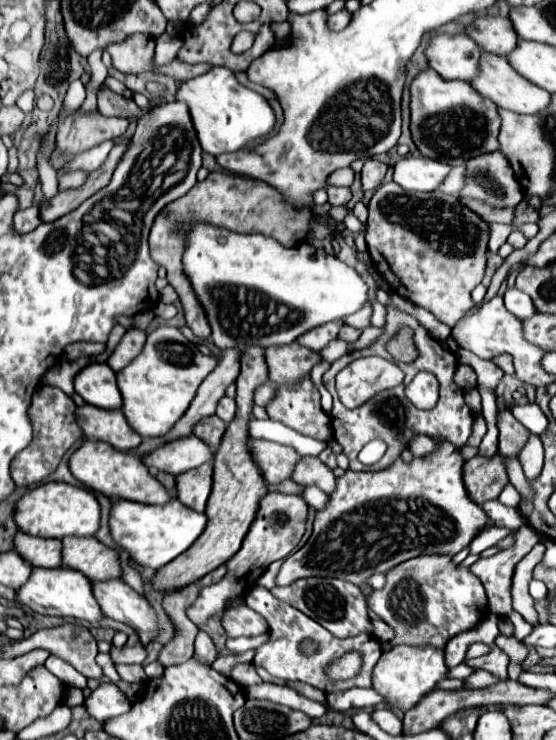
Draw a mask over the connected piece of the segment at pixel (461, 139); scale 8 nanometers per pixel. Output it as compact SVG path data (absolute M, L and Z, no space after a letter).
M424 68L410 84L410 132L422 156L460 166L474 156L498 150L500 116L496 104L478 96L468 82L444 80L436 70Z

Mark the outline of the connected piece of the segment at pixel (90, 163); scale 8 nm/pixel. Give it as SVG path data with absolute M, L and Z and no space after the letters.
M110 140L100 142L100 144L94 146L92 150L86 150L86 152L82 152L82 154L74 154L60 172L66 174L66 172L82 170L82 172L90 174L92 170L96 170L96 168L100 168L100 166L104 164L104 160L106 160L106 156L108 156L110 150L112 150L112 142L110 142Z

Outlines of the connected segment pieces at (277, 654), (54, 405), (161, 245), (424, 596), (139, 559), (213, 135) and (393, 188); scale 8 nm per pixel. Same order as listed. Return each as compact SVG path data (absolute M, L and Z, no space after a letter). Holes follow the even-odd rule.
M256 586L256 588L252 588L252 590L248 592L246 604L248 604L252 610L260 612L260 614L266 618L268 626L270 626L270 638L268 638L268 642L264 642L262 646L258 646L258 648L256 648L256 654L254 654L254 658L252 658L252 662L254 662L256 666L264 666L264 670L266 670L268 674L272 674L272 676L276 676L276 678L282 678L282 680L290 680L290 682L300 680L300 682L312 684L314 688L322 690L324 694L336 692L336 690L348 690L348 688L354 688L354 686L358 686L358 688L372 688L372 678L370 678L370 674L372 674L372 668L374 668L374 664L378 662L378 658L380 658L380 654L382 654L380 642L378 642L372 634L358 634L358 636L340 640L340 638L332 636L324 626L320 626L318 622L314 622L314 620L308 618L306 614L302 614L300 610L292 608L290 604L274 598L270 590L260 588L260 586ZM304 638L312 638L312 640L318 644L318 652L316 652L314 656L304 656L304 654L300 654L298 644L300 644ZM350 650L362 654L362 670L358 672L356 680L346 680L346 682L320 680L320 670L324 670L324 664L330 664L334 658L340 658L342 654L346 654L346 652L350 652Z
M40 386L34 392L34 398L32 398L32 404L28 410L34 438L32 438L30 446L20 450L10 464L12 478L18 486L34 486L34 484L44 482L56 470L56 466L60 464L66 450L82 436L82 430L74 418L74 410L76 410L76 404L60 388Z
M210 172L204 182L198 182L186 196L178 198L176 202L168 204L154 220L152 232L150 232L150 254L152 260L158 262L160 266L166 268L168 272L168 282L174 286L174 290L180 296L182 308L184 308L184 318L188 328L198 336L200 340L208 340L210 336L210 326L206 320L206 314L200 306L200 302L194 298L190 282L182 272L182 252L184 252L184 240L170 236L172 226L190 226L192 222L210 222L222 228L236 230L240 234L264 234L276 238L282 246L298 246L306 240L308 236L308 224L312 218L310 208L296 208L294 204L286 202L282 194L272 190L272 186L266 186L260 180L250 182L248 178L240 178L234 174L226 172Z
M418 556L388 572L386 586L368 598L368 608L396 632L392 646L444 648L454 634L474 628L488 614L488 598L470 568L458 568L450 556Z
M170 492L170 502L166 504L140 504L140 502L132 502L132 500L112 500L112 508L110 508L110 534L114 538L114 542L118 546L122 546L136 564L140 566L150 566L154 570L166 566L168 562L172 562L176 556L180 556L182 552L186 552L196 538L204 532L206 528L206 514L200 514L196 510L190 510L188 506L182 506L182 502L178 502L176 492Z
M212 68L208 74L202 74L202 76L196 76L192 80L186 80L178 88L176 100L182 100L182 102L188 104L190 118L194 122L194 130L198 134L200 146L202 146L204 152L208 152L212 156L218 156L218 154L224 154L224 152L236 152L236 150L244 148L250 140L256 140L256 138L268 134L274 128L274 120L276 120L270 104L266 102L266 98L260 96L258 92L242 86L234 78L234 72L228 70L228 68Z
M396 182L378 186L368 202L366 244L376 272L394 292L432 312L450 328L472 308L470 292L482 282L490 230L458 196L406 192Z

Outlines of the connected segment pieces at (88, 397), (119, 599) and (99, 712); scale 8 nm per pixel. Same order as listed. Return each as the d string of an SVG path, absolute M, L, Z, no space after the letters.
M92 362L74 378L74 390L92 406L122 408L122 396L116 386L116 376L104 362Z
M112 578L106 582L92 582L92 590L104 614L132 626L138 632L142 644L148 644L158 634L154 608L144 596L136 594L122 580Z
M104 682L96 690L92 690L92 694L84 700L84 706L92 718L96 718L98 722L104 722L108 718L128 712L132 704L126 698L126 694L120 692L118 686Z

